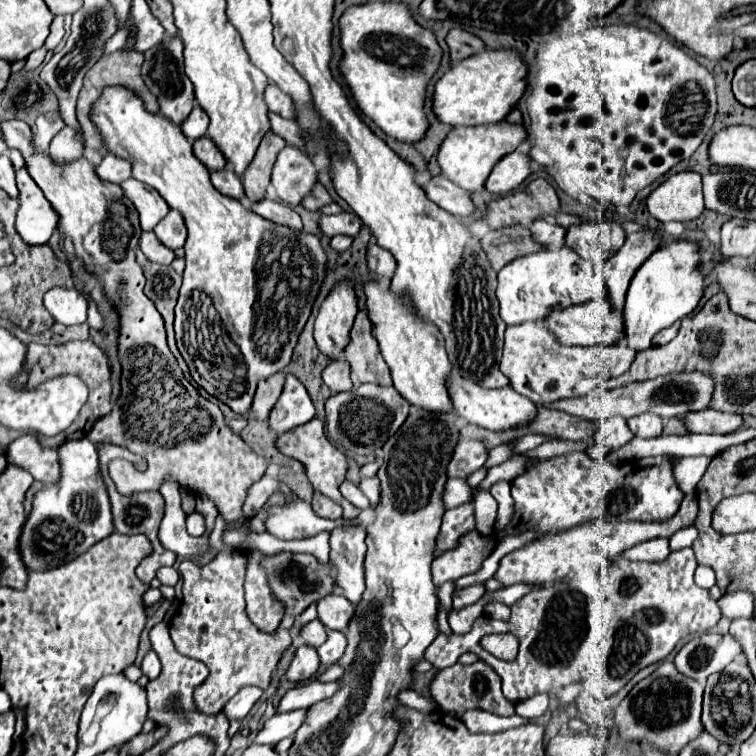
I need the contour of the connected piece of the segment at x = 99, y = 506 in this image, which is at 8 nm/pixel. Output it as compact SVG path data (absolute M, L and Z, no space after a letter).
M87 438L61 444L59 480L43 486L35 494L31 514L21 528L19 554L27 572L47 572L59 568L81 556L85 550L89 550L89 546L103 540L111 532L111 504L103 478L99 476L95 446Z

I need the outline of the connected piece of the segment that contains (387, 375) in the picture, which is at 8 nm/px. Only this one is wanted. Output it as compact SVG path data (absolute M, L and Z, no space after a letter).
M365 306L359 308L357 312L355 324L349 334L349 344L345 346L343 354L353 370L351 374L359 382L373 382L381 386L393 384L389 366L385 364L381 350L379 350L379 342L373 336L373 326L371 326L369 312Z

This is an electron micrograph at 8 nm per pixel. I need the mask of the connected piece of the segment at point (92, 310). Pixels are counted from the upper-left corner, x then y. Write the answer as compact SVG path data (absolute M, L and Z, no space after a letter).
M82 293L89 303L87 322L91 328L101 330L103 328L103 317L99 313L96 304L86 293Z

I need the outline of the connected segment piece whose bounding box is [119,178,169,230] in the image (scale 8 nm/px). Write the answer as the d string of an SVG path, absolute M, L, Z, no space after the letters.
M129 178L119 186L121 186L123 194L133 202L135 210L139 212L143 230L151 230L169 212L163 198L153 188L147 188L143 182Z

